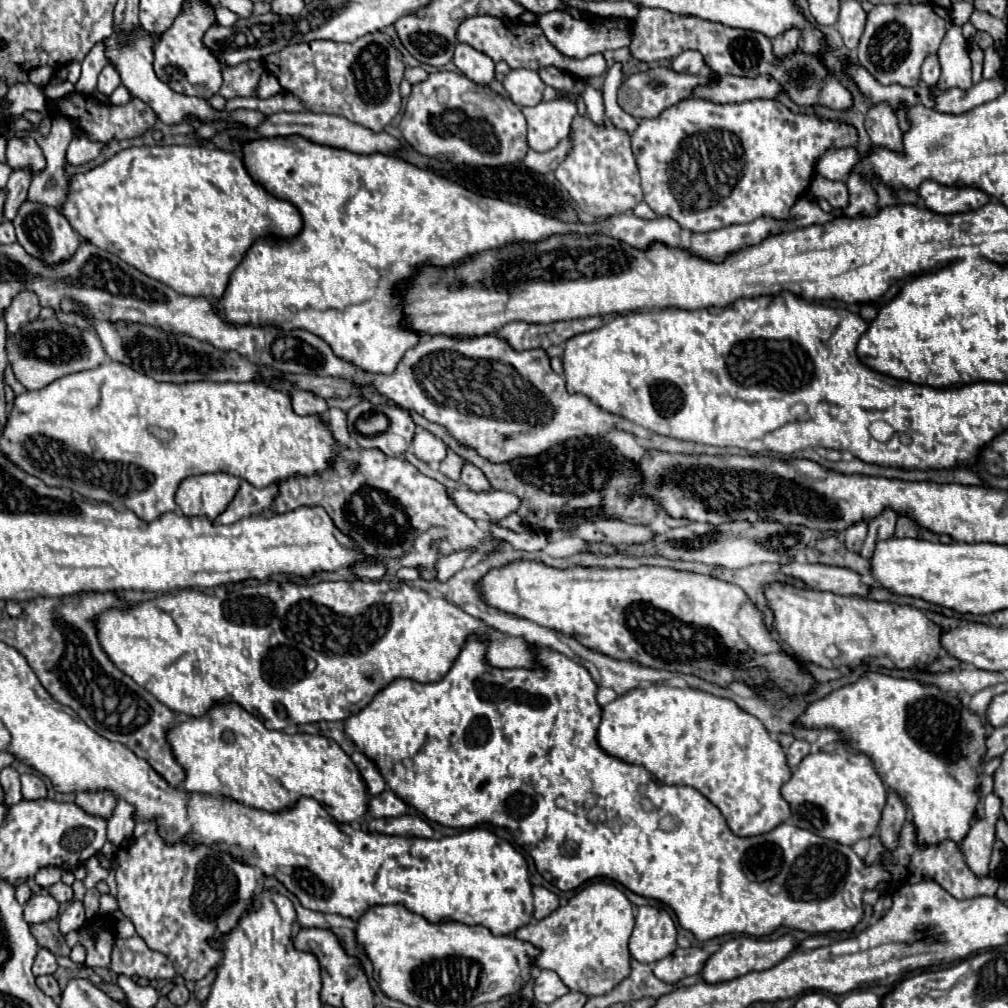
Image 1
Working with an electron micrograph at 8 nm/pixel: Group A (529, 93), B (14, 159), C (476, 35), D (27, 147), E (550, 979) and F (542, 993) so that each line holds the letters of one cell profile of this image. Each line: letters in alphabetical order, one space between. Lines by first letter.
A
B D
C
E F

